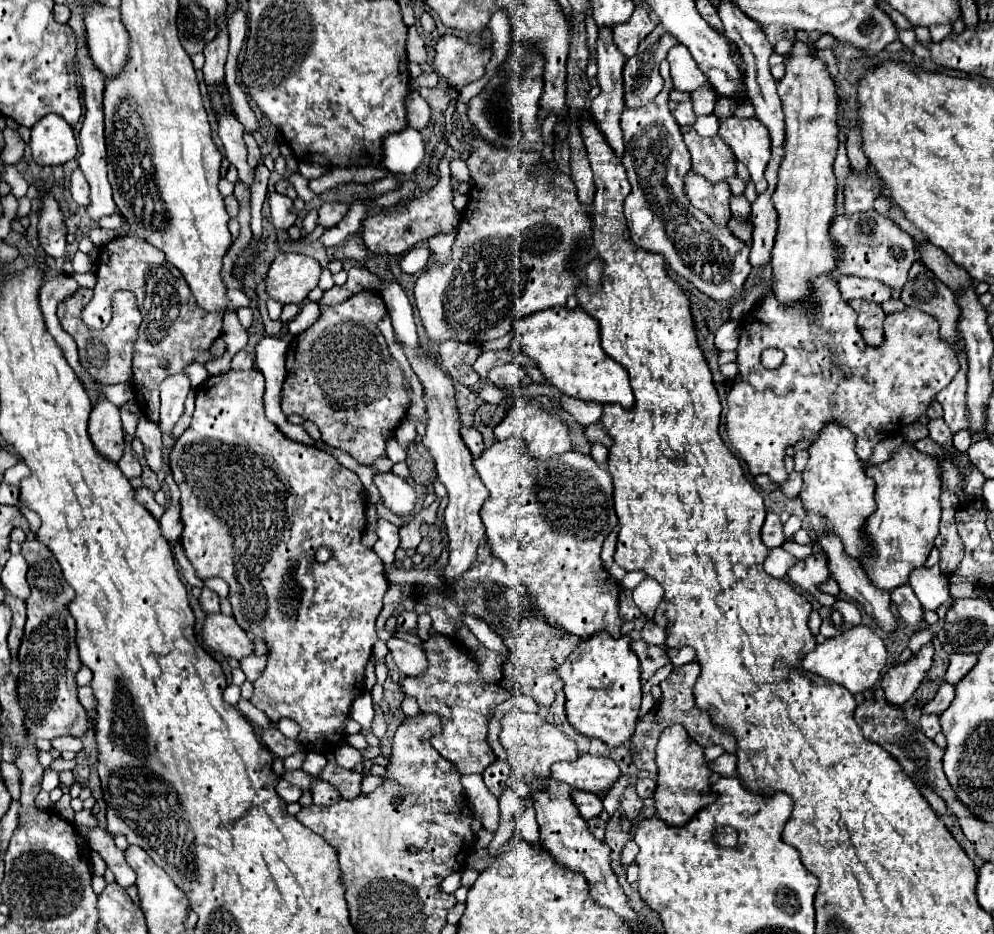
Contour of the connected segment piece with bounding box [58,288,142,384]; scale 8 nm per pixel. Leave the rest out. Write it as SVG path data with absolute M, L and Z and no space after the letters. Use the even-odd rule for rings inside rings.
M78 288L76 294L66 298L58 306L58 318L62 328L76 340L80 352L80 364L90 372L92 378L98 378L102 384L120 384L132 380L132 358L134 358L134 342L138 338L138 328L142 324L142 316L136 306L136 298L130 292L118 292L114 296L114 318L110 326L104 330L90 330L82 324L80 310L92 299L93 289Z

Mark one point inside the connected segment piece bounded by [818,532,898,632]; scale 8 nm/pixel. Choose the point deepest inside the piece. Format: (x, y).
(846, 571)

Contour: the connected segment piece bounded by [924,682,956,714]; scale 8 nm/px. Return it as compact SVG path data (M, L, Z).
M944 682L940 686L940 690L936 692L934 700L924 706L924 712L928 712L928 714L942 714L950 706L950 702L954 700L954 694L956 694L954 686L950 686L948 682Z

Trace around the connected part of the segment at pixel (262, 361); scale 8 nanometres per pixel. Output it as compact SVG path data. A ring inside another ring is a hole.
M264 336L258 342L258 352L256 352L256 366L266 378L266 392L264 392L264 408L266 416L292 440L312 444L314 440L294 424L286 422L286 416L280 410L280 392L282 392L282 380L286 380L286 348L288 342L276 338L276 336Z

